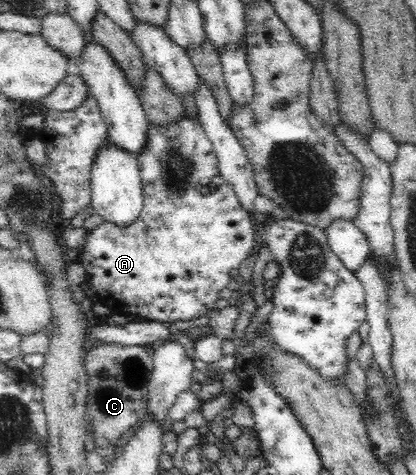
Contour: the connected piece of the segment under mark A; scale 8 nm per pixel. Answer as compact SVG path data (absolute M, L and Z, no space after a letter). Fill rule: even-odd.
M183 113L173 125L147 125L147 147L138 157L144 191L144 205L139 217L127 227L117 228L103 221L88 230L78 255L78 262L85 269L96 299L111 310L111 315L175 324L200 318L216 308L217 293L231 280L229 273L238 268L257 246L255 220L241 207L233 188L221 177L217 160L198 117L190 119Z

